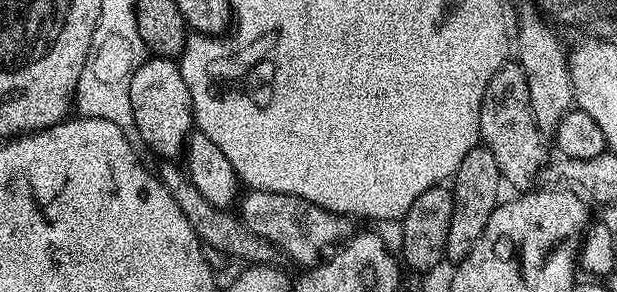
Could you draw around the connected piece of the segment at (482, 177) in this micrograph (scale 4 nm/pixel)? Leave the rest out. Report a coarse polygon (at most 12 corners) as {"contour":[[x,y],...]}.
{"contour":[[472,147],[451,180],[445,259],[475,249],[503,180],[491,149]]}

